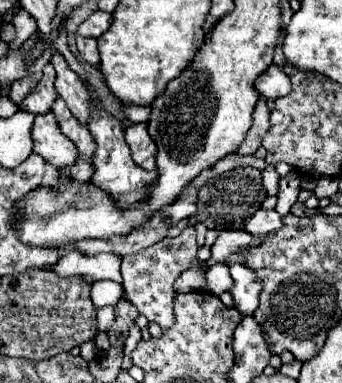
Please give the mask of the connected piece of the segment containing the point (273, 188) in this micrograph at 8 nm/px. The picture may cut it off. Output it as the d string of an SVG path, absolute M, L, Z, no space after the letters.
M267 166L267 170L263 172L263 186L269 192L269 196L277 196L277 192L279 192L279 174L275 172L273 166Z

